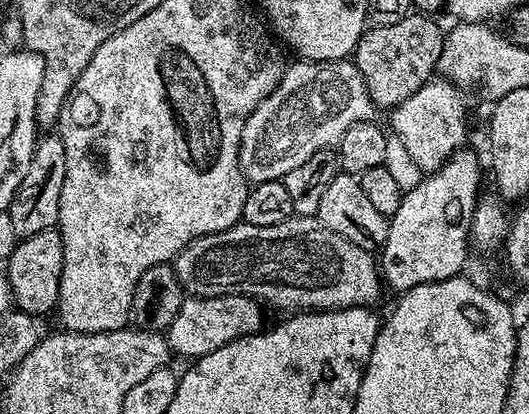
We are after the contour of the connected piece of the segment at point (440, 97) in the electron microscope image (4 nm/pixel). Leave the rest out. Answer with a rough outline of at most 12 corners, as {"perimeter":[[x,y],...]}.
{"perimeter":[[433,78],[391,109],[421,173],[465,147],[468,104]]}

